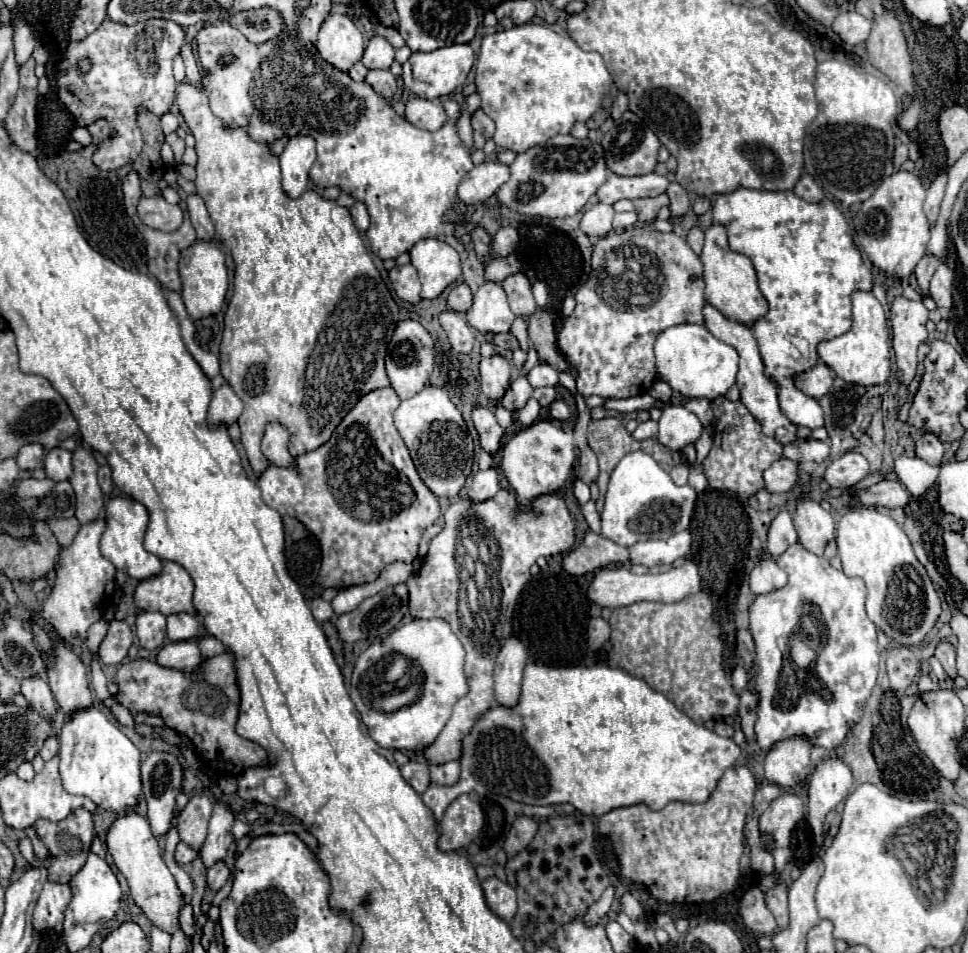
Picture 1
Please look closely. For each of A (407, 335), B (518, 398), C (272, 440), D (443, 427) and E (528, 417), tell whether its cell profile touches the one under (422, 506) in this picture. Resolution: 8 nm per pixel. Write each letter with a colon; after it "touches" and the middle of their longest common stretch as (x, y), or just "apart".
A: touches (395, 392)
B: apart
C: touches (284, 465)
D: touches (410, 455)
E: apart

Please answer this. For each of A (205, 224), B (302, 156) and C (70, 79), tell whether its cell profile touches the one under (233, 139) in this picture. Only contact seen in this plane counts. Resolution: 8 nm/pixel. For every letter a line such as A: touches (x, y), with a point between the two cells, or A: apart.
A: touches (208, 214)
B: touches (282, 187)
C: touches (175, 93)

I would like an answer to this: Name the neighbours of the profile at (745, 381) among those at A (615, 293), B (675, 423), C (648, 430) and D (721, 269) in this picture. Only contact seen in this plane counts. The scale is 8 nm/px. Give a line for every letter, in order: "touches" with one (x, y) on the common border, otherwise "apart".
A: touches (703, 314)
B: apart
C: apart
D: touches (726, 316)

